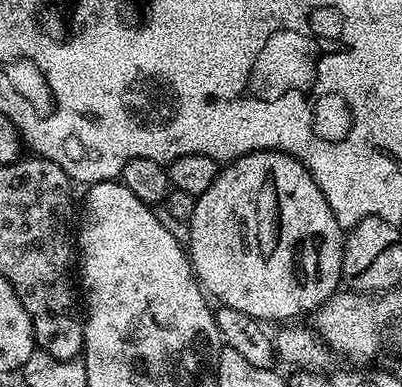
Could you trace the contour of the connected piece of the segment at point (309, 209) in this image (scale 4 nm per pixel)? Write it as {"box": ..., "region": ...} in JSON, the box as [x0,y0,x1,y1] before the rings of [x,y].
{"box":[186,149,345,323],"region":[[[273,149],[254,151],[242,155],[236,161],[227,162],[214,179],[214,183],[210,183],[210,187],[206,187],[206,191],[202,191],[202,195],[196,198],[194,215],[188,220],[188,227],[189,241],[186,244],[186,252],[192,262],[192,269],[196,272],[197,281],[213,298],[217,297],[220,305],[238,307],[238,311],[246,311],[246,315],[254,315],[262,322],[288,323],[293,319],[300,319],[303,313],[315,314],[320,305],[326,303],[326,299],[330,299],[332,294],[341,288],[345,230],[341,229],[334,211],[330,211],[330,203],[326,203],[326,195],[322,195],[318,183],[314,183],[308,168],[298,159],[282,151]]]}

